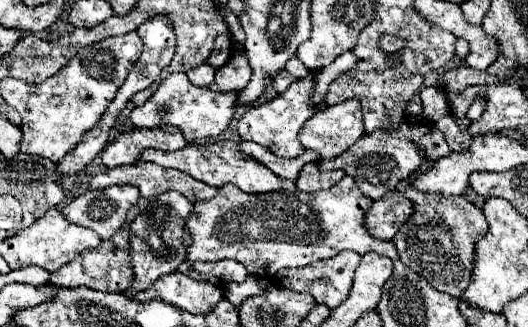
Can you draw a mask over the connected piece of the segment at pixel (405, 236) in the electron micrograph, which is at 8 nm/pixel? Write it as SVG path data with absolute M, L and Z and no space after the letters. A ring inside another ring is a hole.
M426 159L414 175L408 175L404 181L398 183L400 193L410 197L414 201L414 217L410 223L402 225L398 235L394 237L394 243L398 247L402 263L406 263L412 271L420 273L434 289L448 293L452 297L462 297L468 283L470 283L470 271L474 269L474 251L476 243L482 235L486 235L486 217L482 211L472 205L466 197L450 197L450 195L422 195L422 191L414 191L410 183L420 173L426 173L434 161Z

